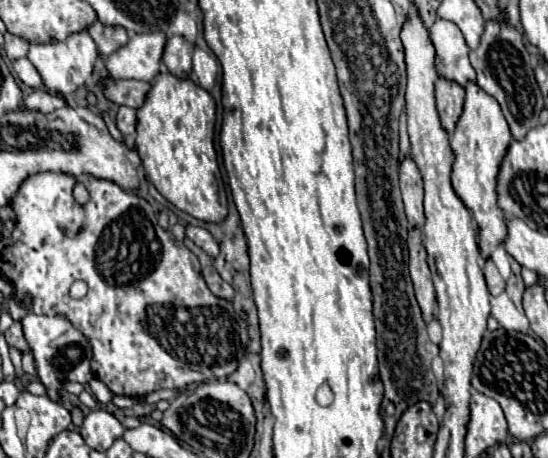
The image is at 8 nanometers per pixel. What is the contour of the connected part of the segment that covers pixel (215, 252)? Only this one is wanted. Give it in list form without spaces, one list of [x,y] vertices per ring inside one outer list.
[[[187,226],[187,238],[191,238],[199,248],[203,248],[211,258],[219,256],[219,244],[215,242],[215,238],[199,226]]]

